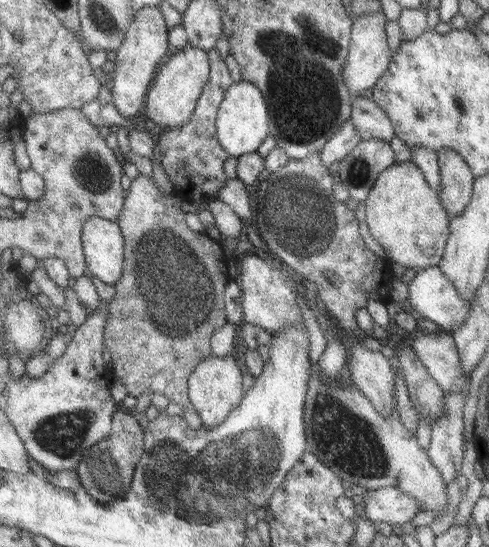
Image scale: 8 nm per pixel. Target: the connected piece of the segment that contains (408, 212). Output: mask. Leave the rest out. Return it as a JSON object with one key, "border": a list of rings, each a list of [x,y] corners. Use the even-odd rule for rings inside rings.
{"border":[[[410,160],[395,163],[380,172],[363,202],[368,231],[387,260],[414,271],[438,264],[450,218],[442,209],[437,194],[427,186],[420,170]]]}

